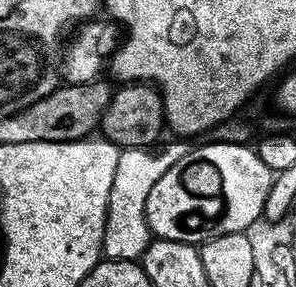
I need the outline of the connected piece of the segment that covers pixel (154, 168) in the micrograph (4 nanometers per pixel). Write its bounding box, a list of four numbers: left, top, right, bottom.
[102,139,192,261]

